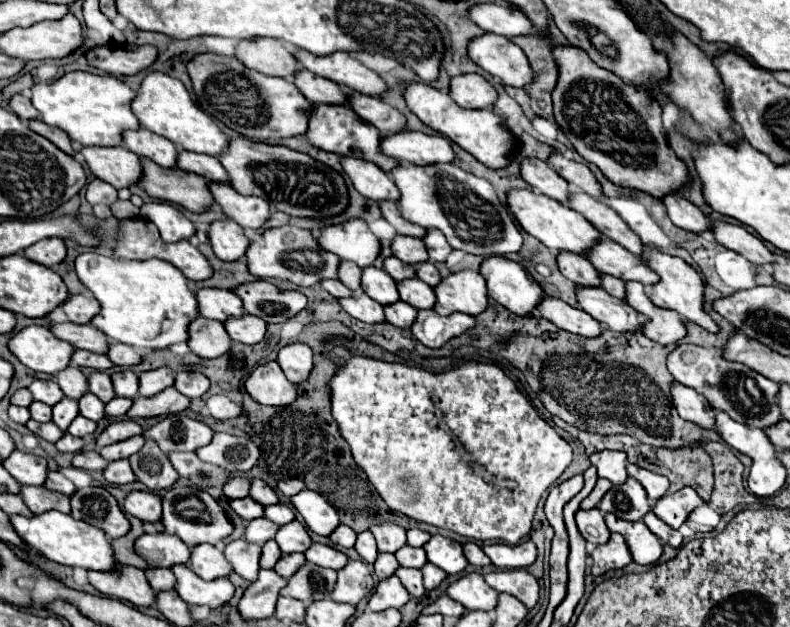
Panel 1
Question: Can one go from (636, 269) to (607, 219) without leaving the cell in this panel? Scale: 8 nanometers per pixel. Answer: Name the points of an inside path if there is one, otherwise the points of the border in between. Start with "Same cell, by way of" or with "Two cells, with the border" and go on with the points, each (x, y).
Two cells, with the border (603, 236), (607, 240), (618, 243), (618, 245), (627, 249), (630, 253), (642, 256)

